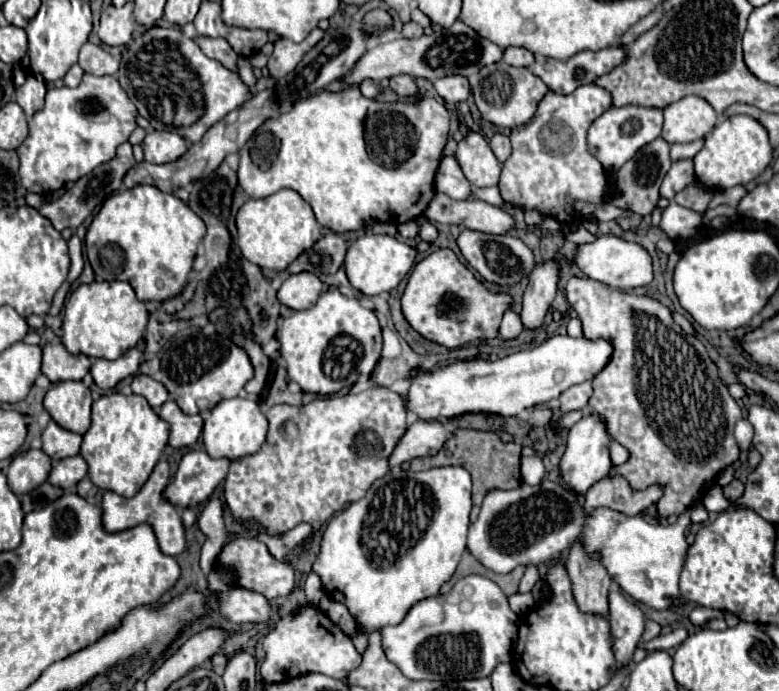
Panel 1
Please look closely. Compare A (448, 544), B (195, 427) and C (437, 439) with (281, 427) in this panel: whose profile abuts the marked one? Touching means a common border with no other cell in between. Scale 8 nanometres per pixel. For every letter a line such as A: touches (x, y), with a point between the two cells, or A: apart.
A: touches (359, 498)
B: apart
C: touches (396, 444)

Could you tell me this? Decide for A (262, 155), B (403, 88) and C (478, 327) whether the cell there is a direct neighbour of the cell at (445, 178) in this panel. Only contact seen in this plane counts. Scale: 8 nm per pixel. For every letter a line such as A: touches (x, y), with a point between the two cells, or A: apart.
A: touches (434, 174)
B: apart
C: apart

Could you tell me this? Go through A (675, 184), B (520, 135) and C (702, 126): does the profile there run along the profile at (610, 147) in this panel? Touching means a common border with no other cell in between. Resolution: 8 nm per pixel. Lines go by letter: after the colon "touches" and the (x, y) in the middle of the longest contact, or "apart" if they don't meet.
A: apart
B: touches (590, 149)
C: touches (663, 122)

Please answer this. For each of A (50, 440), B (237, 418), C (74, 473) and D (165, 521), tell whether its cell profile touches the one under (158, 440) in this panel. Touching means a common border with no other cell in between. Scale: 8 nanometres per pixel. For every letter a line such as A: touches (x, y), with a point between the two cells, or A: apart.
A: touches (80, 445)
B: apart
C: touches (86, 463)
D: touches (139, 488)

